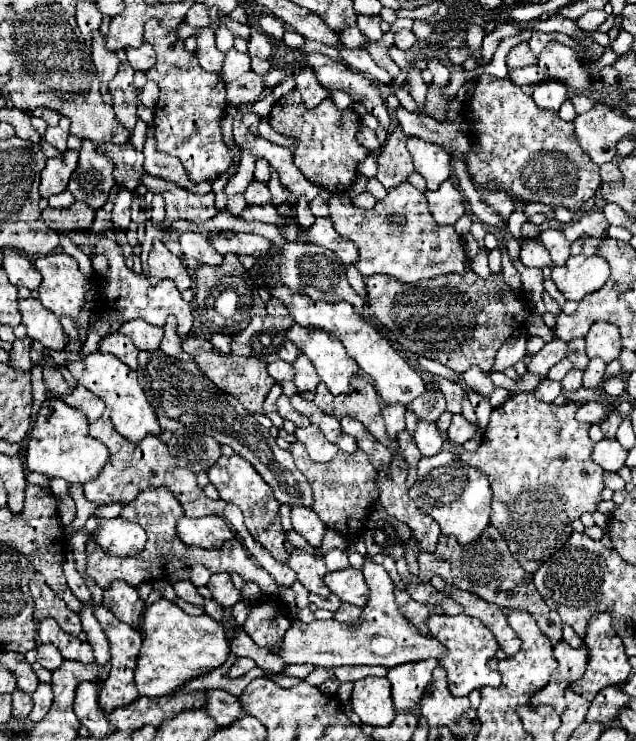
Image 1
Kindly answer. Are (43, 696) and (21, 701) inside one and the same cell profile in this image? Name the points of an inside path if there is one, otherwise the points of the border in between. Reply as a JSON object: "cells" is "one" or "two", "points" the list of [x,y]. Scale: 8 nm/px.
{"cells":"two","points":[[27,722],[29,714],[31,713],[31,710],[34,706],[32,694]]}

